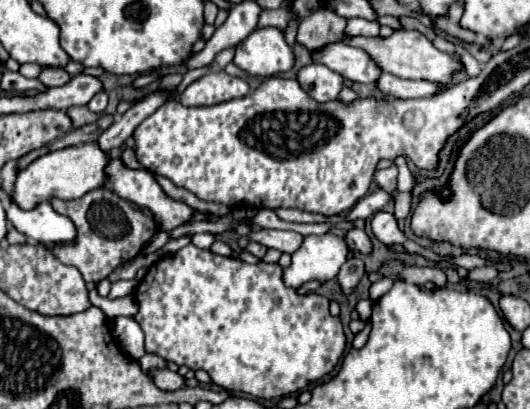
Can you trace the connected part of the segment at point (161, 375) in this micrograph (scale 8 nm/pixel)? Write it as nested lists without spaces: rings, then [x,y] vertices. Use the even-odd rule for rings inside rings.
[[[158,370],[154,372],[154,384],[164,392],[174,392],[186,388],[186,378],[172,370]]]

